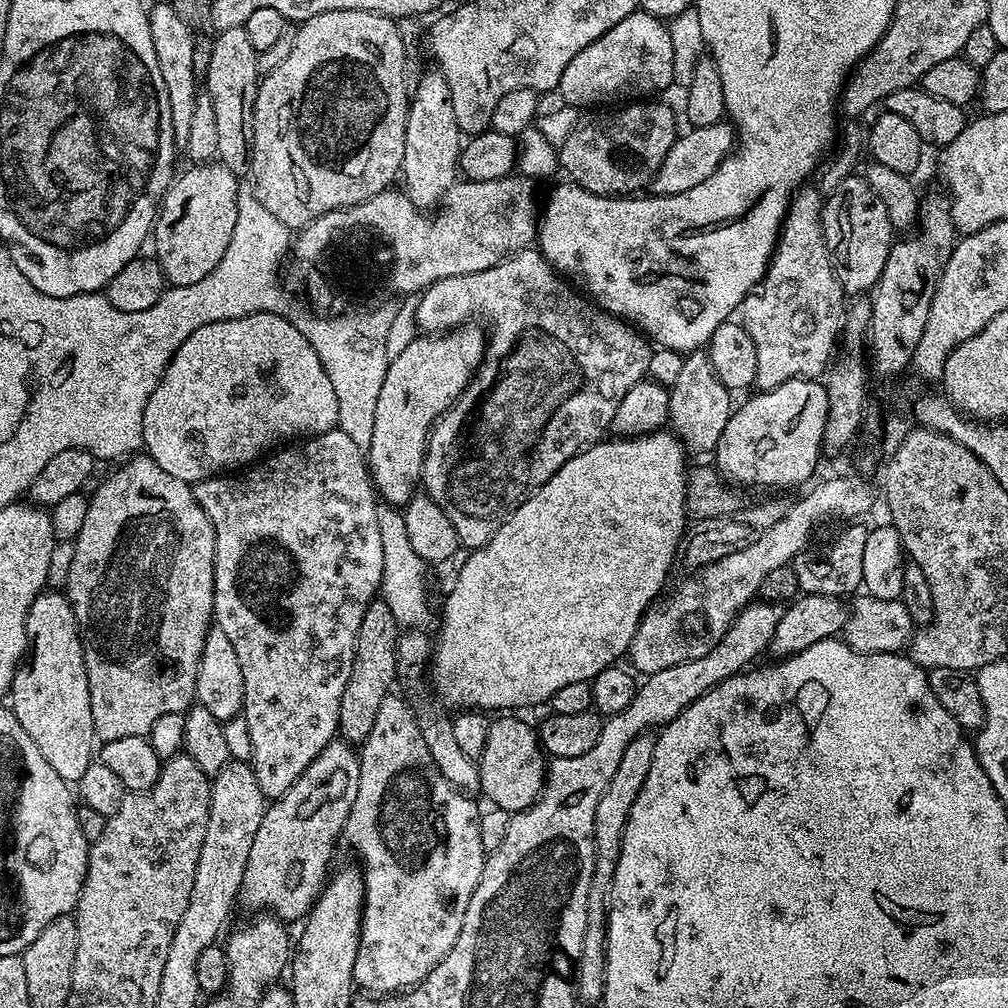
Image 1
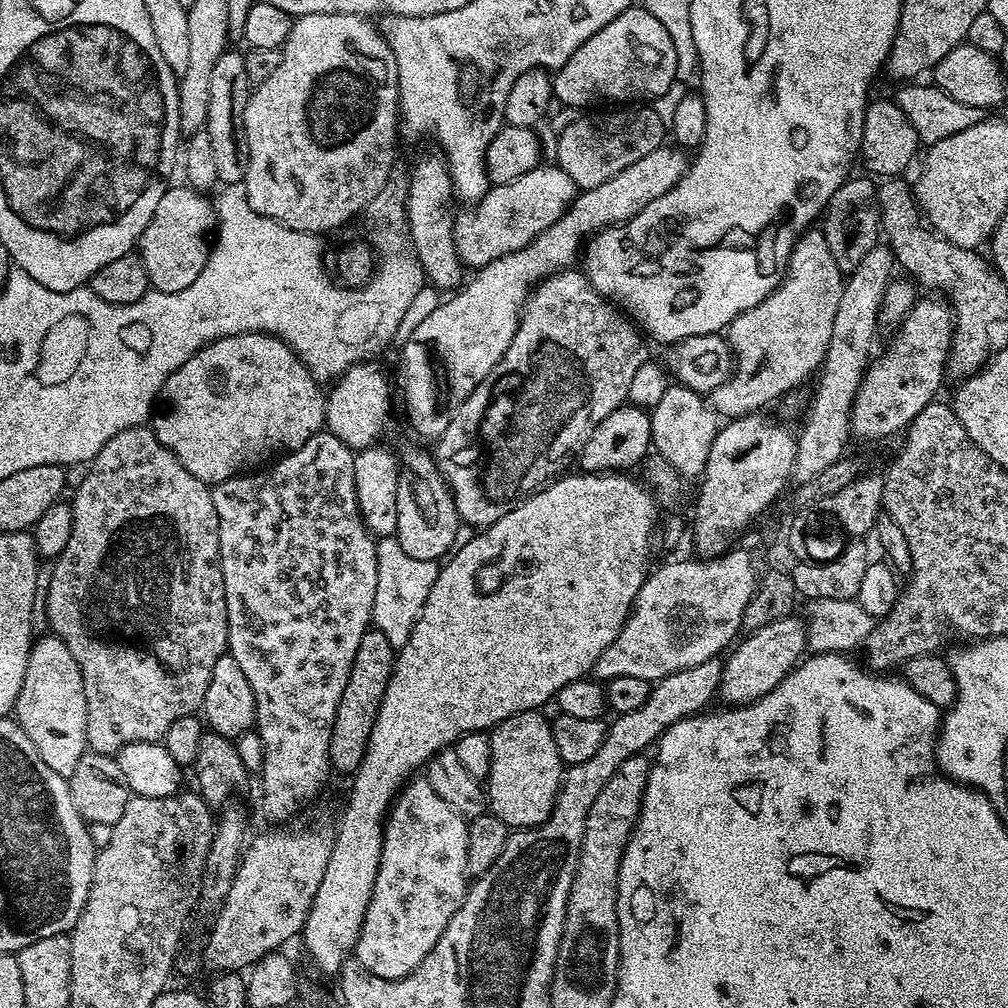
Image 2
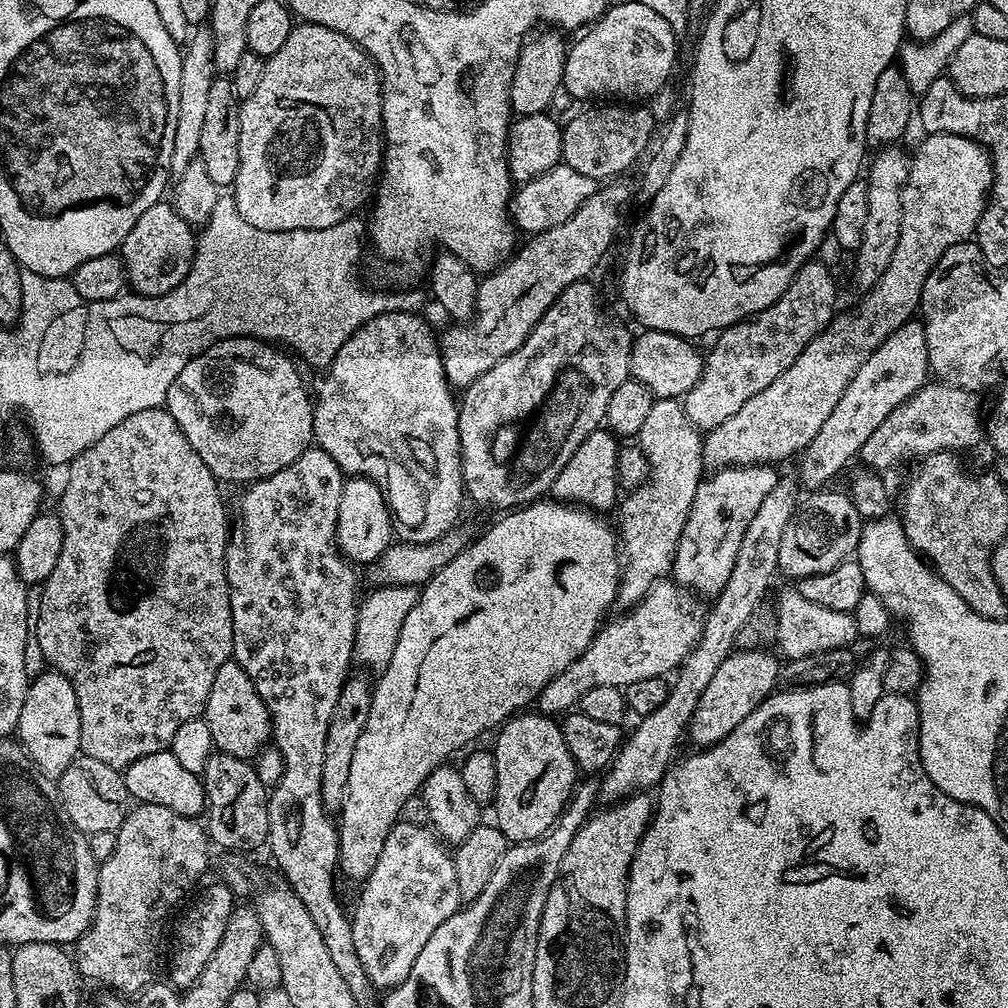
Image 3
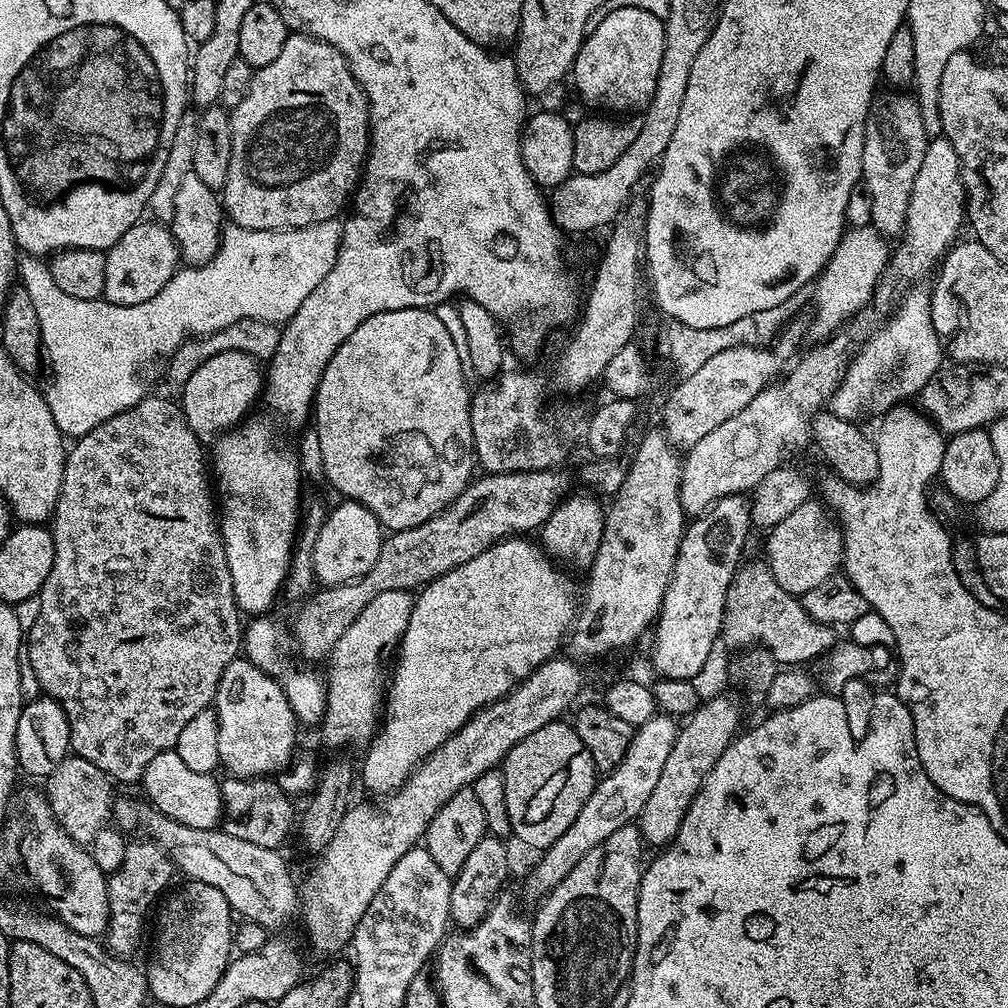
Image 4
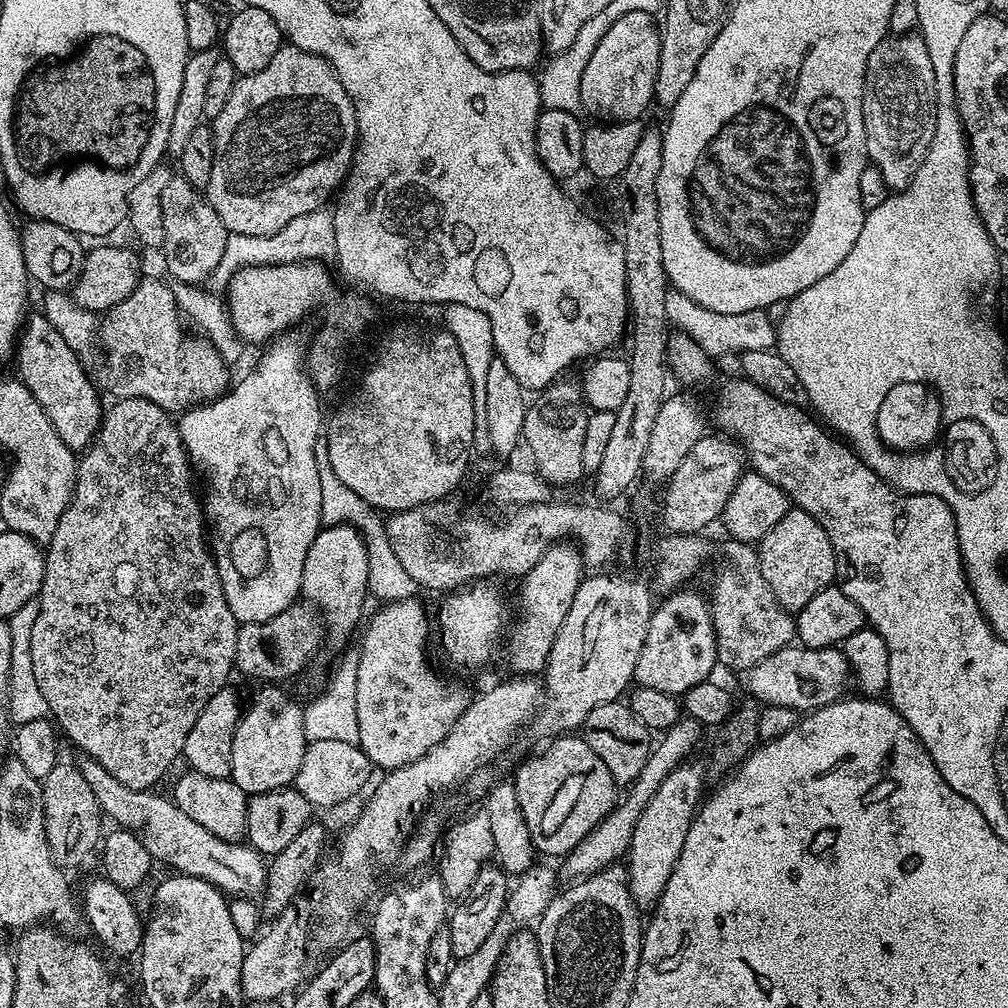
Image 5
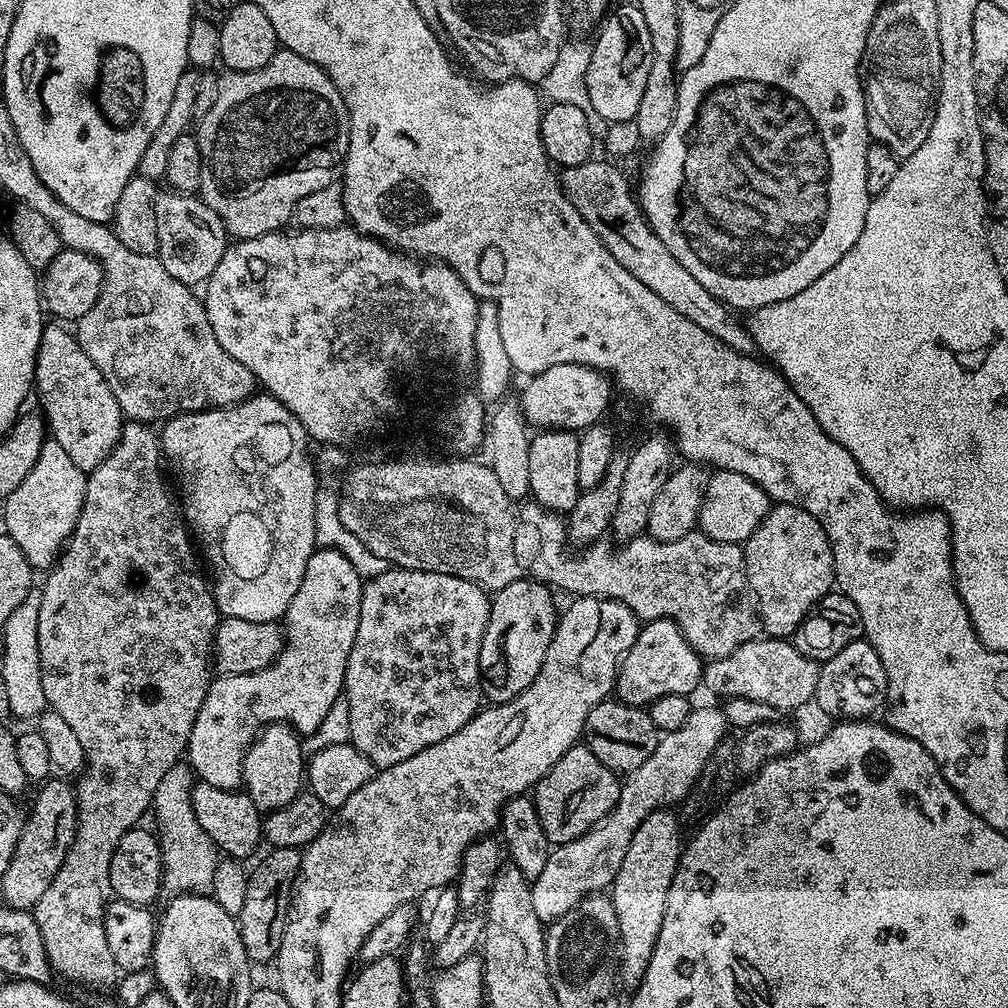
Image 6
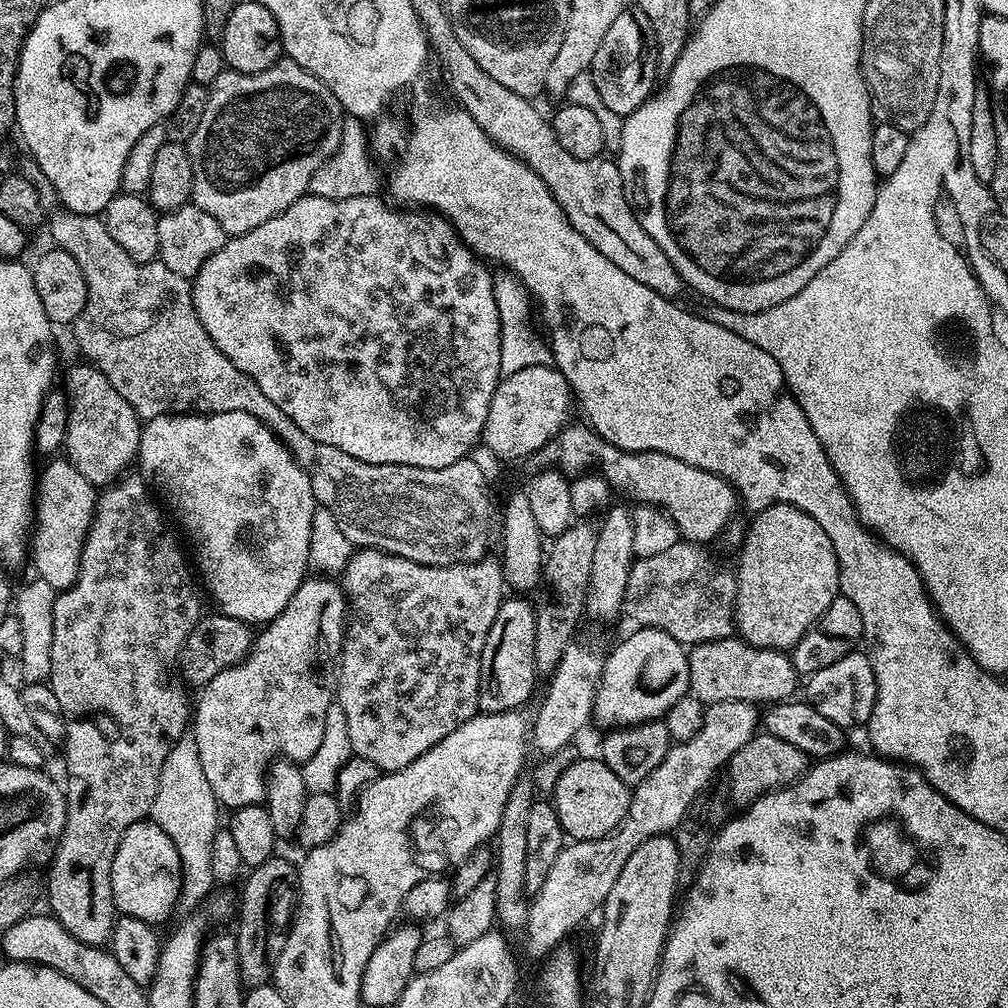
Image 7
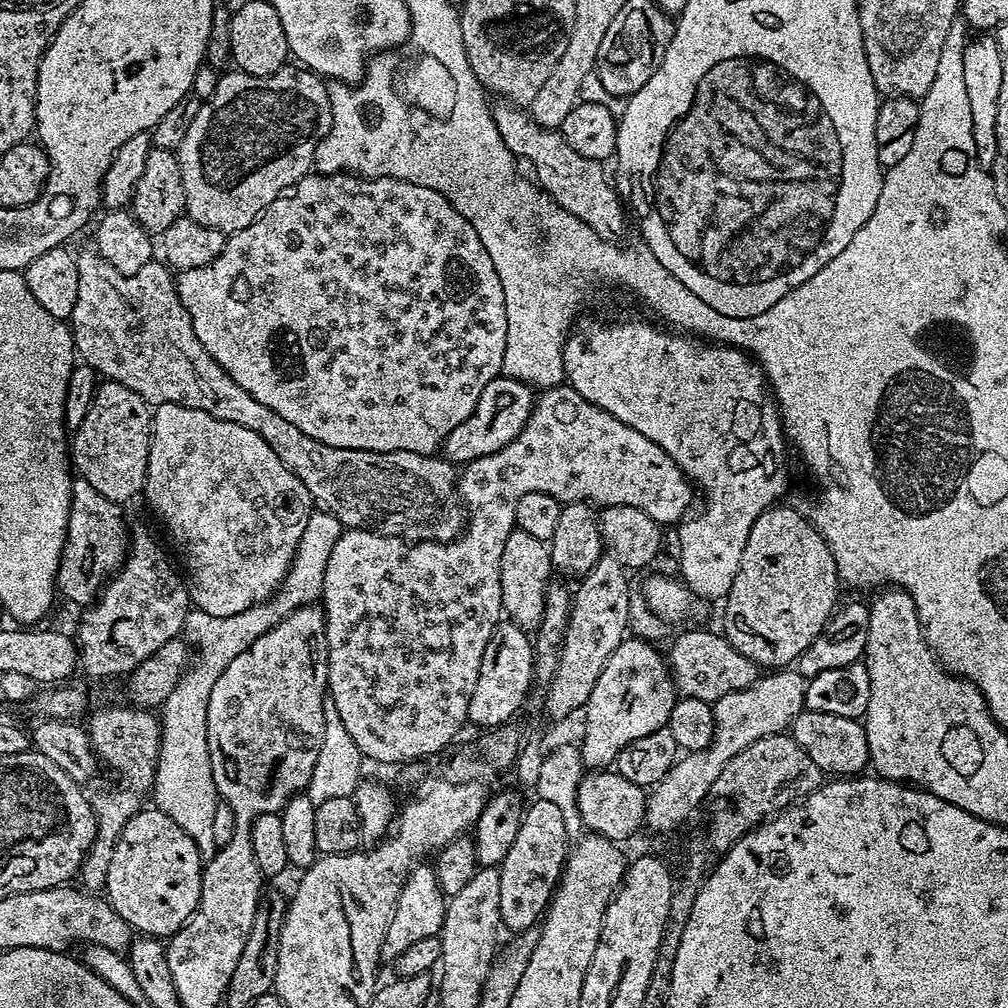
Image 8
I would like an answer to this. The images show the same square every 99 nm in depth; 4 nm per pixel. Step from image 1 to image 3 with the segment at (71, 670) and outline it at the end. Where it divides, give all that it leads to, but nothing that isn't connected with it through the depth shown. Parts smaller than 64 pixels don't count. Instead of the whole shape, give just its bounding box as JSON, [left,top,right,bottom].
[18,670,81,778]

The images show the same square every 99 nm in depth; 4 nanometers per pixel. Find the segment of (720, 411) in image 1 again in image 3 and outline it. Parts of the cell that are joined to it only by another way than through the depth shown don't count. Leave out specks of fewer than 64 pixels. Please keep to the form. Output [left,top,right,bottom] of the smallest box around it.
[618,399,706,610]

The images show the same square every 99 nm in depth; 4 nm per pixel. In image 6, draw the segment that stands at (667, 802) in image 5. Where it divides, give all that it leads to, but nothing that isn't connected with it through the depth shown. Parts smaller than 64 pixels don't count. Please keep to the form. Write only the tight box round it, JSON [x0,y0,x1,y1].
[610,810,682,990]

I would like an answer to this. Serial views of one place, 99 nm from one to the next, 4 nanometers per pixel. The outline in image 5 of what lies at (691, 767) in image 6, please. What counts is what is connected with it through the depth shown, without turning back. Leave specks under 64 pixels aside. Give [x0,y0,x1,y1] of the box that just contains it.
[563,718,702,878]

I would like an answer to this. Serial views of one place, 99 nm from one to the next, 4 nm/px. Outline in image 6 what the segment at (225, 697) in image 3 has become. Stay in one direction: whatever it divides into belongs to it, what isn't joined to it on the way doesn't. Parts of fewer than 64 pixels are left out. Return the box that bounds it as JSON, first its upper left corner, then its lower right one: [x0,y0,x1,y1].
[242,722,306,814]

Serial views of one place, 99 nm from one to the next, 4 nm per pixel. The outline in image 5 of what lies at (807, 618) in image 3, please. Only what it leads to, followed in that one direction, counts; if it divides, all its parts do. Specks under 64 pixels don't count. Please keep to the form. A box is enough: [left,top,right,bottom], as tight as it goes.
[710,539,796,670]

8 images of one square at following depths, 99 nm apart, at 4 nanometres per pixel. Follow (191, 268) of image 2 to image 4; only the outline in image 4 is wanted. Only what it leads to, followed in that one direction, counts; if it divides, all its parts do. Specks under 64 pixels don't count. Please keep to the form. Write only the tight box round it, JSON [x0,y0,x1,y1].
[103,219,181,306]

